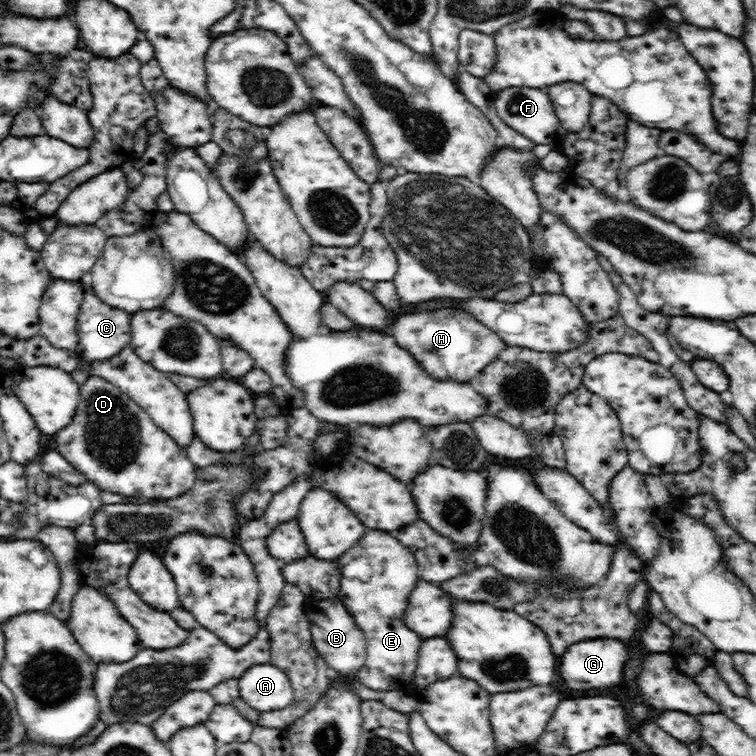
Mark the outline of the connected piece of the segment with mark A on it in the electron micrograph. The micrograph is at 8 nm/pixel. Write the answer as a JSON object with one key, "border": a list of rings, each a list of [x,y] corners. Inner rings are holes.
{"border":[[[251,666],[238,678],[240,698],[261,713],[290,707],[295,702],[295,690],[287,674],[277,666]]]}

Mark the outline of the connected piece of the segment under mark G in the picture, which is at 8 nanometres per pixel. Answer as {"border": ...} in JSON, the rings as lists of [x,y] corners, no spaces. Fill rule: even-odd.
{"border":[[[616,638],[589,639],[580,643],[572,644],[566,648],[566,654],[560,658],[560,678],[566,680],[566,684],[572,690],[590,690],[590,688],[608,688],[616,686],[622,681],[622,670],[628,660],[628,645],[625,641]]]}

